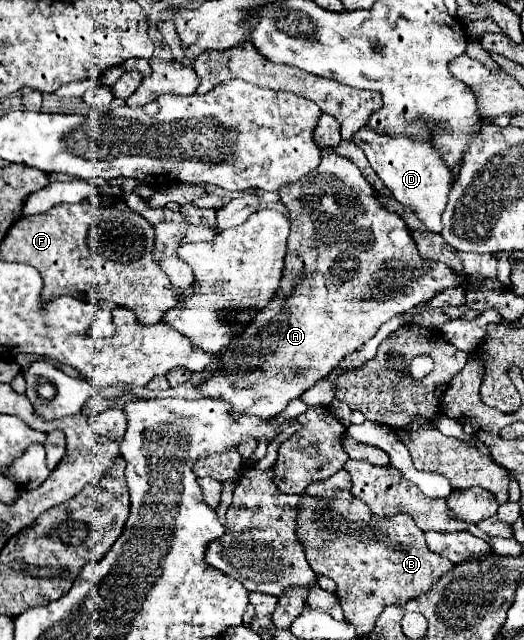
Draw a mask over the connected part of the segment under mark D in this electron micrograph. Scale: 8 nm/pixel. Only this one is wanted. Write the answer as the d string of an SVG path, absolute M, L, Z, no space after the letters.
M361 127L353 133L351 141L363 149L371 169L385 183L391 195L411 207L419 221L433 233L441 233L441 215L447 205L449 191L453 187L453 169L441 159L433 141L417 141L407 135L377 133L371 127Z

